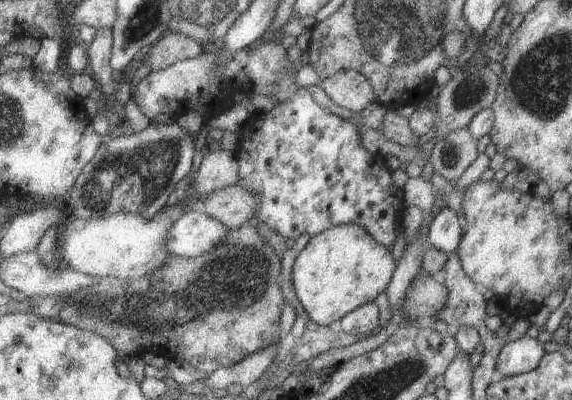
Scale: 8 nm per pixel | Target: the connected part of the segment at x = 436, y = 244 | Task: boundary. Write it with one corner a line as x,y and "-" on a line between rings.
443,206
428,226
427,241
430,247
447,254
456,249
461,241
461,228
457,222
457,214
446,206

